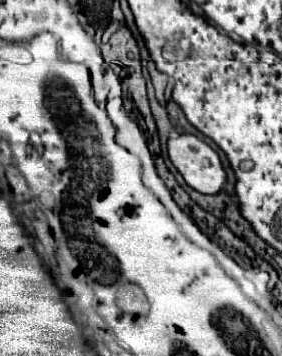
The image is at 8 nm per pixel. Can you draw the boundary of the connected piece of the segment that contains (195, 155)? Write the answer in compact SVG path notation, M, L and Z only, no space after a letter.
M183 134L171 138L169 160L179 170L187 186L191 186L197 192L217 194L227 180L219 154L197 136Z

